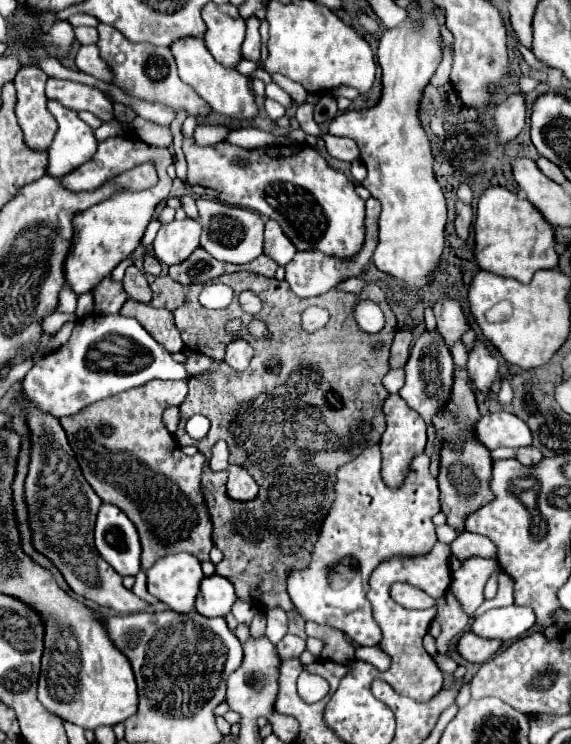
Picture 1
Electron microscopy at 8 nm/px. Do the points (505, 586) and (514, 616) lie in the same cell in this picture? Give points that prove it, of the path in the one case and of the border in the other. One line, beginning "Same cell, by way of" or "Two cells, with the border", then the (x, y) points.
Two cells, with the border (473, 617), (479, 617), (480, 615), (483, 615), (484, 613), (486, 613), (486, 611), (489, 611), (490, 609), (507, 607), (514, 604)

